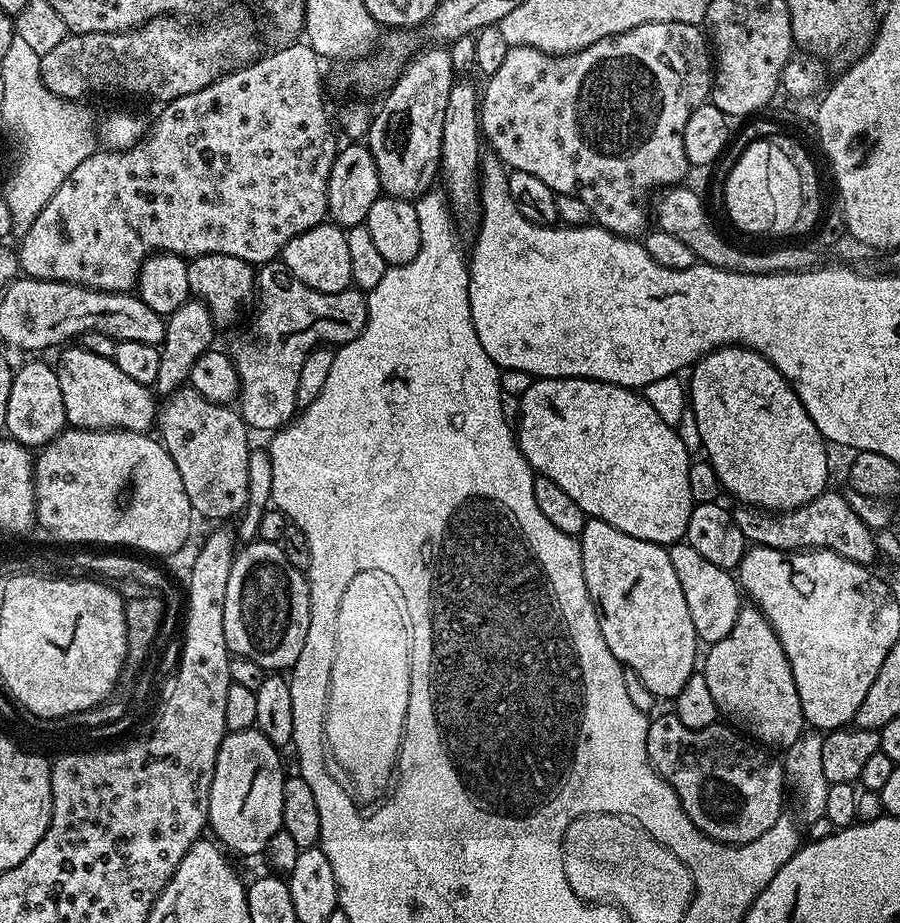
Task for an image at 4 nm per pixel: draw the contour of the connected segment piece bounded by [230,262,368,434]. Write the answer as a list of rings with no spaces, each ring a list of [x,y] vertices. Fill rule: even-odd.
[[[283,263],[265,264],[258,272],[258,300],[260,313],[256,316],[256,325],[249,330],[248,336],[240,340],[236,349],[231,349],[232,364],[240,379],[238,411],[249,429],[275,433],[285,427],[297,415],[295,404],[298,378],[307,356],[321,346],[339,346],[348,344],[358,334],[362,334],[368,325],[368,298],[361,289],[353,286],[338,294],[326,294],[303,284]]]

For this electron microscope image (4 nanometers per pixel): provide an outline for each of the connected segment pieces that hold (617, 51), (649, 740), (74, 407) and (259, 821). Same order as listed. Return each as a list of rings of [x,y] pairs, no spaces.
[[[650,22],[636,26],[634,30],[604,38],[590,45],[589,48],[573,52],[571,56],[561,56],[559,59],[537,48],[509,47],[502,66],[498,66],[498,70],[494,70],[494,74],[487,77],[488,85],[483,85],[480,101],[480,131],[487,147],[489,144],[492,147],[489,149],[511,171],[534,174],[534,178],[546,182],[546,186],[550,186],[553,192],[561,196],[573,196],[586,202],[586,206],[590,206],[592,220],[601,228],[610,230],[619,236],[640,238],[650,228],[650,197],[653,193],[679,185],[683,181],[680,179],[690,172],[684,145],[684,132],[688,128],[694,110],[698,110],[698,106],[702,106],[711,97],[713,79],[714,56],[710,51],[709,41],[697,25],[686,22]]]
[[[661,714],[653,715],[651,719],[649,719],[648,733],[646,734],[646,750],[648,751],[650,762],[654,766],[654,770],[678,794],[680,807],[684,808],[688,815],[688,823],[698,826],[698,830],[702,830],[708,835],[708,839],[720,840],[726,846],[741,846],[746,842],[754,842],[754,838],[759,838],[762,834],[766,834],[766,830],[770,830],[770,826],[774,826],[774,822],[778,822],[778,818],[785,811],[784,780],[786,782],[786,773],[783,763],[781,763],[777,757],[775,760],[775,758],[771,756],[771,754],[773,754],[771,751],[757,746],[751,739],[741,735],[739,731],[733,730],[728,726],[723,728],[723,723],[717,722],[702,730],[690,730],[690,726],[682,726],[682,722],[675,714],[668,714],[668,716],[660,715]]]
[[[68,346],[61,352],[64,353],[55,369],[71,427],[90,430],[121,428],[127,432],[147,433],[155,425],[158,400],[149,385],[134,382],[134,378],[118,370],[112,358],[102,358],[102,354],[94,354],[82,346]]]
[[[257,728],[228,732],[225,735],[214,766],[208,822],[211,835],[229,853],[256,856],[267,850],[268,843],[276,835],[281,835],[284,826],[282,790],[286,771],[280,765],[280,756],[281,749],[275,748],[270,738],[266,738],[266,734]]]

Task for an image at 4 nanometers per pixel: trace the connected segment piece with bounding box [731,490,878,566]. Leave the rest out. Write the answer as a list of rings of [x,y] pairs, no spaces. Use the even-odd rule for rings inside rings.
[[[826,490],[818,498],[797,508],[791,508],[788,512],[771,513],[766,508],[736,506],[731,509],[731,514],[749,545],[787,552],[825,548],[859,564],[875,565],[878,551],[873,529],[868,528],[862,518],[858,518],[858,514],[846,502],[843,494],[832,491]]]

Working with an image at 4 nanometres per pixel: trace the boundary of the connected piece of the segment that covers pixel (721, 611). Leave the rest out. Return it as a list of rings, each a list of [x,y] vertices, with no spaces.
[[[677,542],[668,548],[670,562],[674,562],[674,570],[678,573],[678,583],[682,585],[682,595],[686,598],[686,606],[690,609],[690,618],[694,621],[697,641],[711,646],[726,638],[737,621],[742,607],[742,589],[737,577],[729,569],[714,566],[707,558],[702,558],[694,546],[686,542]]]

